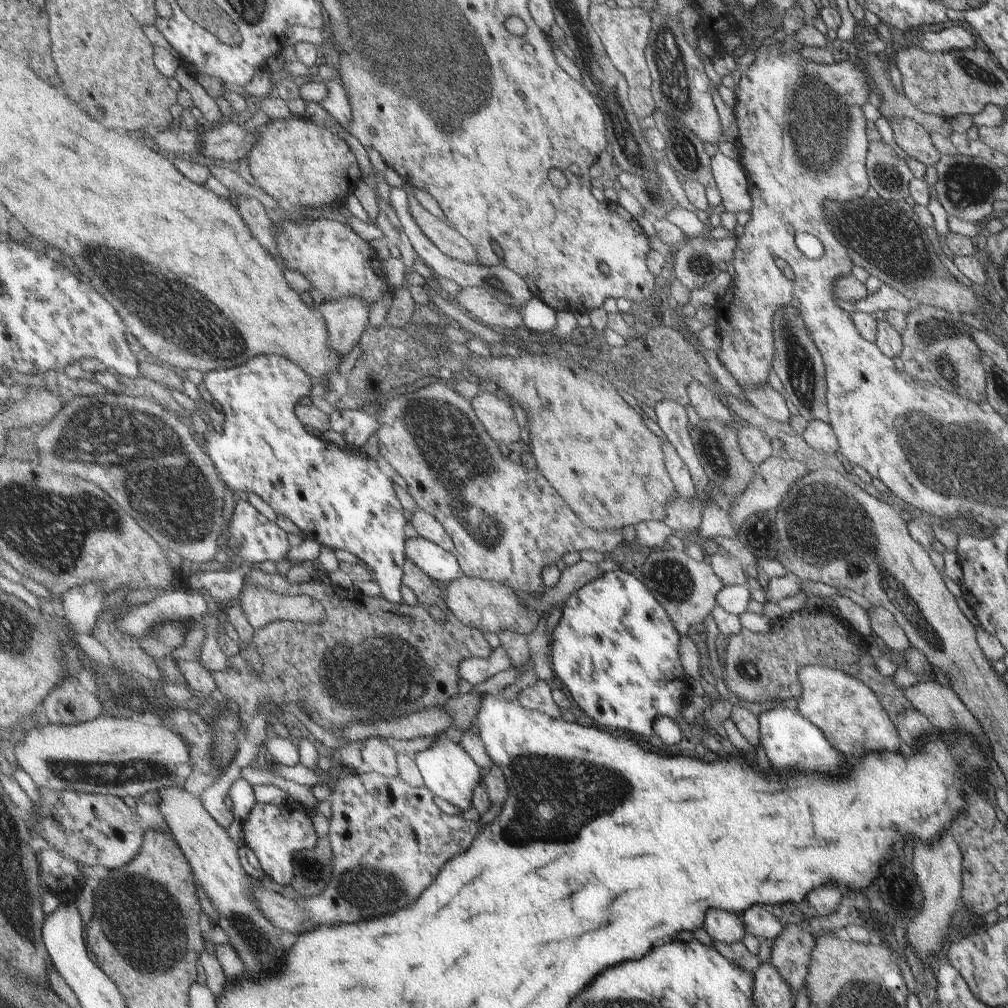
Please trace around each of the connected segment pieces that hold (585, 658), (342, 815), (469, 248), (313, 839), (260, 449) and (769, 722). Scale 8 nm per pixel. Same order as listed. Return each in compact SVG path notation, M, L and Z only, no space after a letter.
M622 569L606 572L577 590L561 610L562 615L549 640L550 663L576 704L595 724L604 726L606 730L618 728L650 736L654 733L653 724L658 717L680 722L682 697L692 695L691 685L682 682L686 680L686 674L678 656L680 636L668 613L641 579Z
M363 771L346 777L337 784L332 802L330 838L335 848L335 872L328 888L317 897L304 900L290 899L257 881L255 896L263 913L282 931L302 934L310 928L324 924L360 922L384 916L388 912L414 904L438 880L447 864L471 849L482 834L475 821L466 820L454 811L442 810L434 802L435 792L428 786L413 787L404 777L387 777L382 773Z
M410 183L404 186L411 196L411 211L416 217L418 224L425 233L439 246L448 256L469 263L480 263L478 248L473 242L464 238L464 234L443 219L434 216L430 210L426 210L418 198L413 196Z
M258 803L250 818L242 821L245 832L245 844L250 847L260 859L265 872L276 882L294 885L297 879L296 853L318 846L321 836L318 834L316 812L311 812L303 804L279 805Z
M281 354L260 355L254 357L250 362L245 362L244 366L224 367L207 372L204 385L210 392L212 399L221 404L223 413L228 416L228 420L226 424L222 424L223 431L221 433L208 430L206 451L214 459L227 486L231 487L235 493L240 494L243 498L248 491L257 493L278 514L290 518L308 538L317 540L322 545L335 550L352 552L364 560L370 569L374 570L376 579L382 585L384 596L392 602L402 603L404 602L402 586L405 585L405 570L408 566L408 539L409 533L412 532L412 518L408 518L408 510L404 509L403 502L400 502L400 490L396 490L396 474L388 474L389 460L381 452L380 458L367 458L361 452L357 455L350 454L350 452L346 452L346 448L342 448L343 446L330 440L329 435L310 434L306 430L307 426L300 420L297 413L297 401L302 400L304 396L311 396L314 384L313 378L309 376L303 366L298 366L294 360L284 358Z
M776 708L762 713L759 720L759 731L761 745L770 758L770 766L778 772L780 764L782 770L818 770L826 774L838 774L842 770L842 752L828 740L828 736L821 731L816 724L808 720L800 712L792 712L788 708Z

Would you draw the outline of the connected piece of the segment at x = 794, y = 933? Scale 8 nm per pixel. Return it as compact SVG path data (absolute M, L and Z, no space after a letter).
M790 924L790 926L787 925L783 928L783 931L775 938L774 945L771 946L769 963L776 968L784 982L790 987L791 993L794 995L793 1007L798 991L805 984L815 941L816 935L810 929L807 929L807 926L804 928Z

